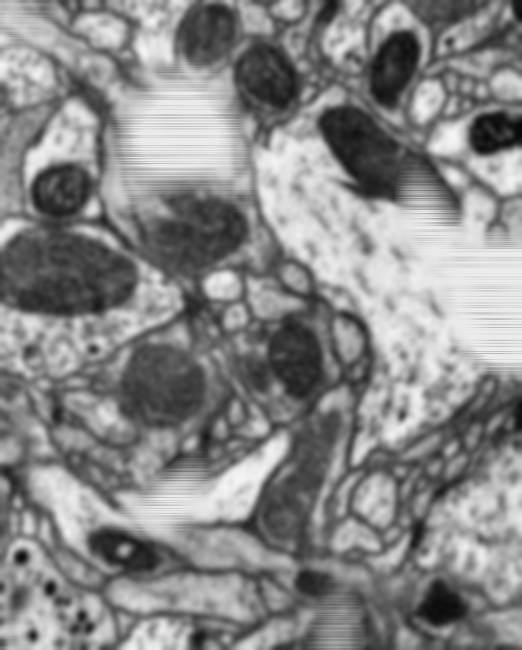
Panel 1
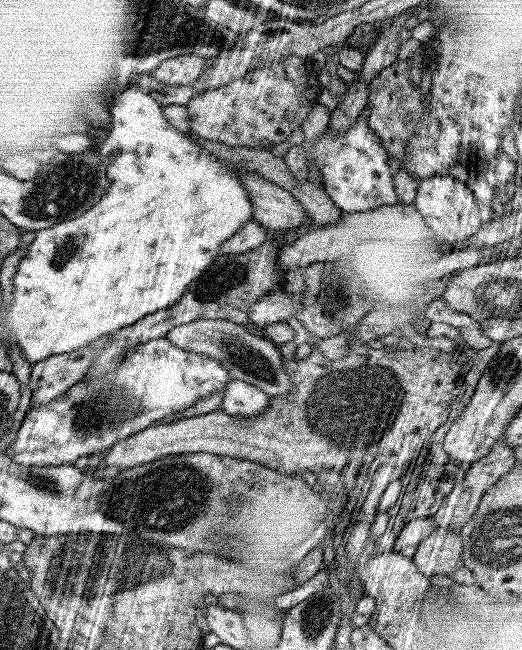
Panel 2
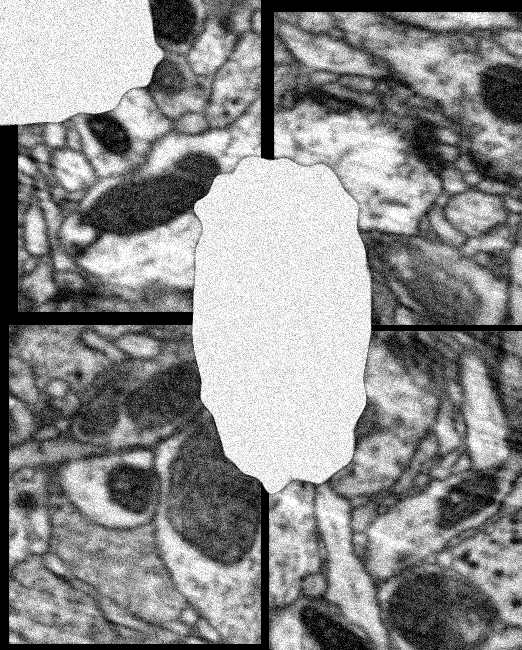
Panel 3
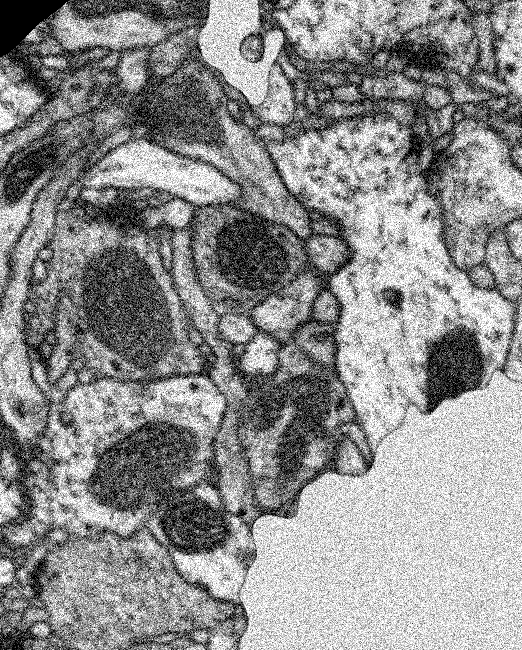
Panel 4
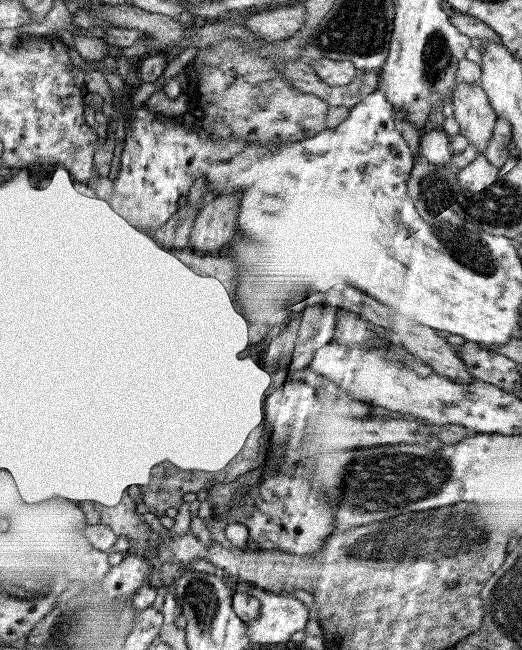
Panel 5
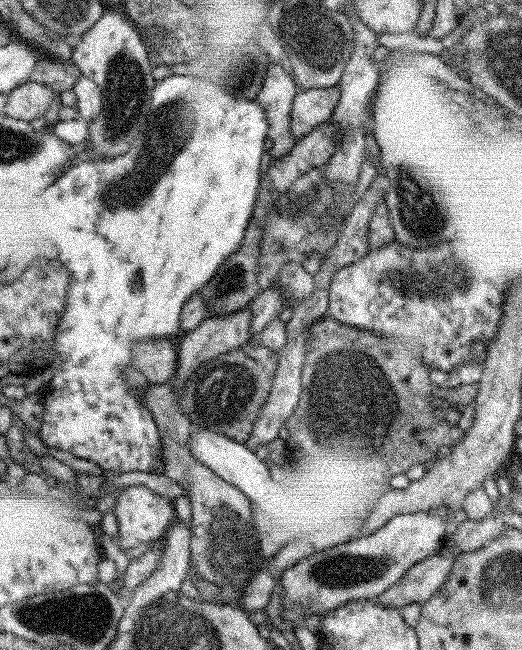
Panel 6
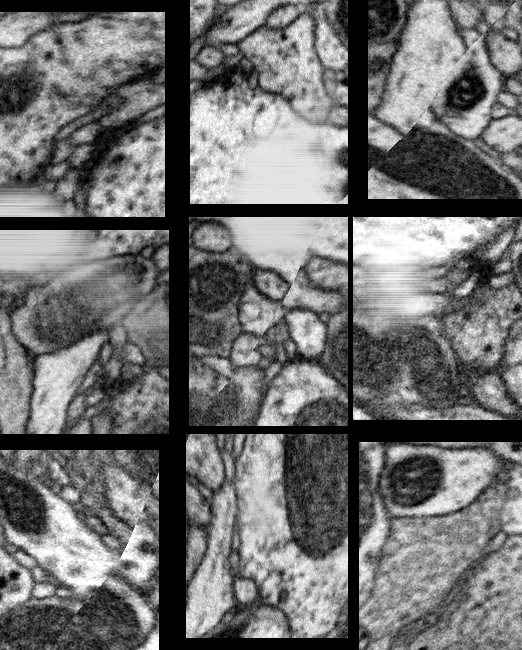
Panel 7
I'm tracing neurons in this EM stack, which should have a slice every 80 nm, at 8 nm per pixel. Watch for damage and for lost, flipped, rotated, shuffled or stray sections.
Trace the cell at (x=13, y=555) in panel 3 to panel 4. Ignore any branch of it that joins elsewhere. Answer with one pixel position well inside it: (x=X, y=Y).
(x=231, y=643)

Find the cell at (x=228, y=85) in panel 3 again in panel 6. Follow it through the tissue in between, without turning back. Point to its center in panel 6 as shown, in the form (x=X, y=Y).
(x=28, y=309)

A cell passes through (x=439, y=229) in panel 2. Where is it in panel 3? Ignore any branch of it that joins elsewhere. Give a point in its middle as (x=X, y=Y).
(x=473, y=213)

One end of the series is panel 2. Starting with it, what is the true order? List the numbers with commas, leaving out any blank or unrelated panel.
2, 5, 6, 4, 1, 7, 3

